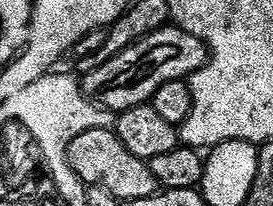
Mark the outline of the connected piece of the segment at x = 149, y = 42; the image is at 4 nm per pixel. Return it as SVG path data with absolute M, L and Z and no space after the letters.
M164 27L145 35L145 39L133 43L121 51L121 55L113 55L113 59L97 67L97 71L82 74L81 90L84 97L94 102L100 110L112 109L112 114L118 115L127 109L148 104L165 83L191 79L202 65L204 68L208 64L208 46L202 36L186 28L171 28Z

